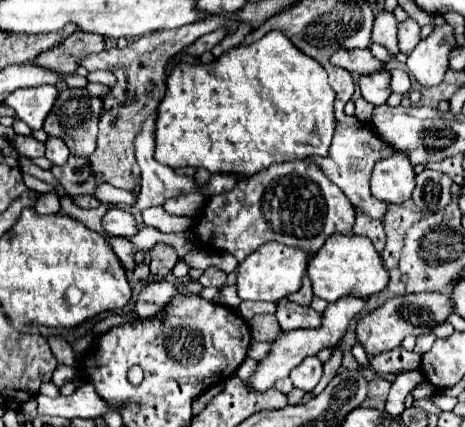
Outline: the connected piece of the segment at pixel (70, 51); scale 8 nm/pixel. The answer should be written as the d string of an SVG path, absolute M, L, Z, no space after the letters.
M75 32L59 46L53 46L51 50L43 52L43 56L35 58L35 64L47 66L51 70L59 70L61 74L75 74L81 56L103 52L103 50L107 50L105 36Z

